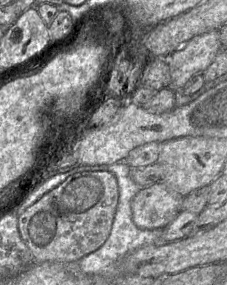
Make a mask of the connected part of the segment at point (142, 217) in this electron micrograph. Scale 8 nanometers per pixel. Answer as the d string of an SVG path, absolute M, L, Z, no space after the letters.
M164 183L142 187L131 201L132 220L141 229L163 229L181 212L182 200Z

